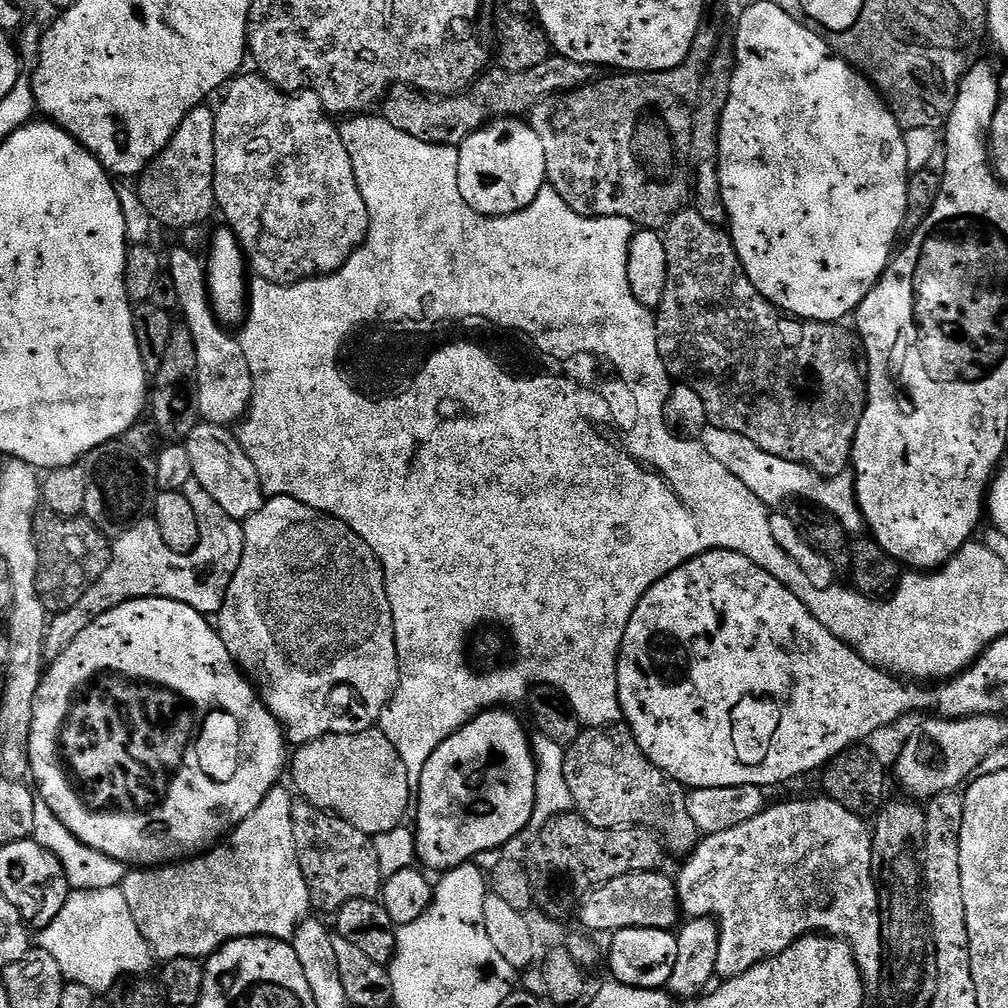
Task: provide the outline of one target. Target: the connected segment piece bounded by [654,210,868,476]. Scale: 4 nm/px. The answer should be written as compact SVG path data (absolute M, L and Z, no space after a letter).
M694 210L677 212L672 221L664 225L662 235L666 246L666 290L662 290L662 302L654 309L654 334L658 338L658 354L666 366L669 377L673 381L690 386L690 390L694 390L694 394L702 398L702 406L706 406L706 418L711 427L734 430L734 434L742 434L742 438L750 438L750 442L766 450L766 454L774 454L790 462L805 464L820 476L841 475L849 467L852 459L854 434L858 430L858 422L864 413L864 404L868 401L866 380L858 363L858 348L853 337L851 340L847 330L840 328L844 326L839 323L826 320L802 320L788 315L777 304L771 304L756 289L754 282L750 282L738 258L736 248L732 245L731 235L721 225L706 222Z

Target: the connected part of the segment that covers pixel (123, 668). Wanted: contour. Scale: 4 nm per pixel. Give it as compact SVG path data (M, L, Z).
M141 596L138 600L131 600L114 610L103 612L94 622L90 622L90 626L86 626L86 630L82 630L82 634L78 634L78 638L74 638L74 642L70 642L70 646L66 646L66 650L58 659L51 661L47 665L42 682L38 686L38 694L34 698L34 722L30 730L30 766L32 767L30 776L33 781L36 779L34 788L39 799L44 800L46 806L50 806L50 810L54 810L54 814L58 814L62 826L66 826L66 830L70 830L70 834L74 834L82 842L86 842L86 846L90 846L94 850L98 850L102 854L106 854L110 858L114 858L118 862L125 864L125 866L131 866L136 870L167 866L173 862L187 860L207 852L209 848L223 840L233 828L237 828L246 817L254 814L254 810L258 810L258 802L262 802L262 798L266 798L266 794L270 794L270 790L281 783L280 775L283 772L285 775L286 772L286 761L289 759L290 752L286 747L283 728L274 718L274 714L270 714L270 710L258 699L257 689L249 683L244 673L236 667L236 663L232 661L230 650L226 650L226 646L222 642L219 631L213 625L211 628L208 625L208 620L209 617L205 613L194 610L182 602L174 602L157 596Z

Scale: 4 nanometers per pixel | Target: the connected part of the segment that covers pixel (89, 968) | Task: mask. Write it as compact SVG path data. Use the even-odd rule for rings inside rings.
M123 887L110 890L73 891L66 906L58 910L58 918L50 926L39 929L34 940L39 951L50 954L62 970L65 981L90 986L97 994L113 988L125 978L151 973L154 965L152 947L142 938L130 906L126 906Z

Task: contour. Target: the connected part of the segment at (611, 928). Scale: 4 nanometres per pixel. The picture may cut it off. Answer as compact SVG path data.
M660 870L635 872L622 874L622 878L610 878L610 882L589 892L579 901L581 924L579 927L592 934L595 934L594 932L611 934L623 928L675 929L682 920L680 900L676 897L673 877L663 876L662 873Z

